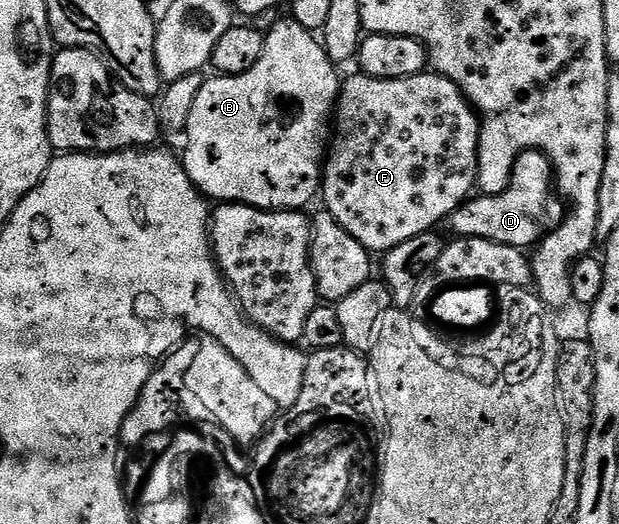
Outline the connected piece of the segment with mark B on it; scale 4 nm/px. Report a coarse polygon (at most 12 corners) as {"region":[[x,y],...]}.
{"region":[[285,16],[183,131],[206,199],[306,209],[338,67]]}

